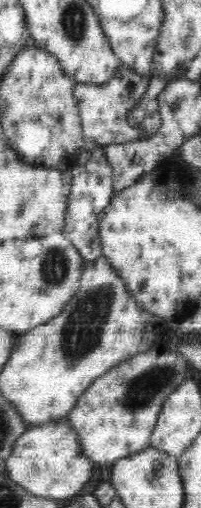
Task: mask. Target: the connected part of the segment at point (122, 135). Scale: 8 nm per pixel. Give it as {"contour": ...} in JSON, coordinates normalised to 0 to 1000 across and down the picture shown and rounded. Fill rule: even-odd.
{"contour":[[[627,128],[602,134],[592,148],[557,152],[527,163],[488,167],[383,163],[368,169],[363,185],[383,199],[418,274],[527,289],[562,283],[716,276],[716,270],[731,270],[731,274],[766,270],[766,262],[801,250],[801,224],[791,220],[726,228],[697,250],[652,250],[632,236],[637,222],[716,191],[741,159],[746,152],[716,152]]]}

